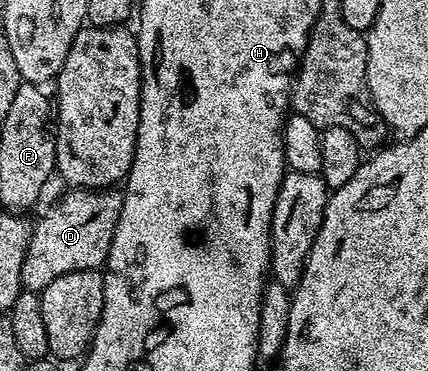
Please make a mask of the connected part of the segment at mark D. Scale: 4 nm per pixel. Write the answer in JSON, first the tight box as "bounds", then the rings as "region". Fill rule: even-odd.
{"bounds":[22,189,122,292],"region":[[[70,189],[67,195],[55,207],[50,207],[42,215],[42,220],[33,226],[30,234],[30,245],[26,250],[22,285],[27,291],[42,292],[56,277],[64,277],[64,273],[92,271],[101,268],[112,249],[116,225],[122,212],[121,194],[114,189]]]}

